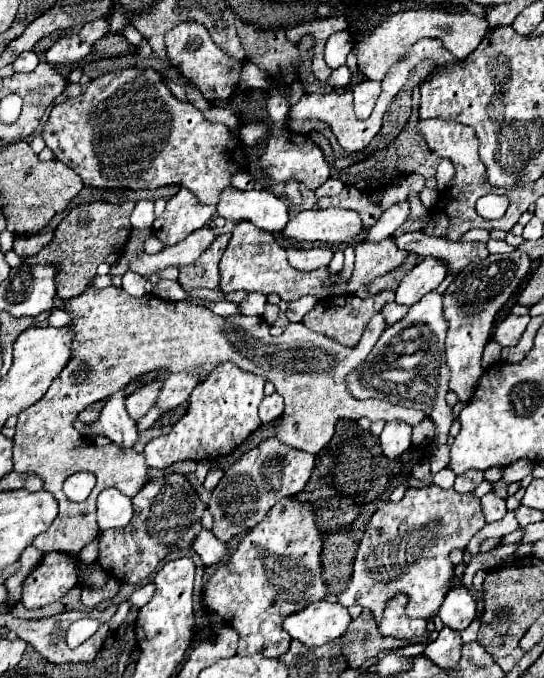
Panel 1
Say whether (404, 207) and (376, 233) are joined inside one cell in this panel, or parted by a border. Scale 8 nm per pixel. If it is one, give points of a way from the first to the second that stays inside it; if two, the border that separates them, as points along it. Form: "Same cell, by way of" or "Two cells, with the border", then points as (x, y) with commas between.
Same cell, by way of (399, 216)

